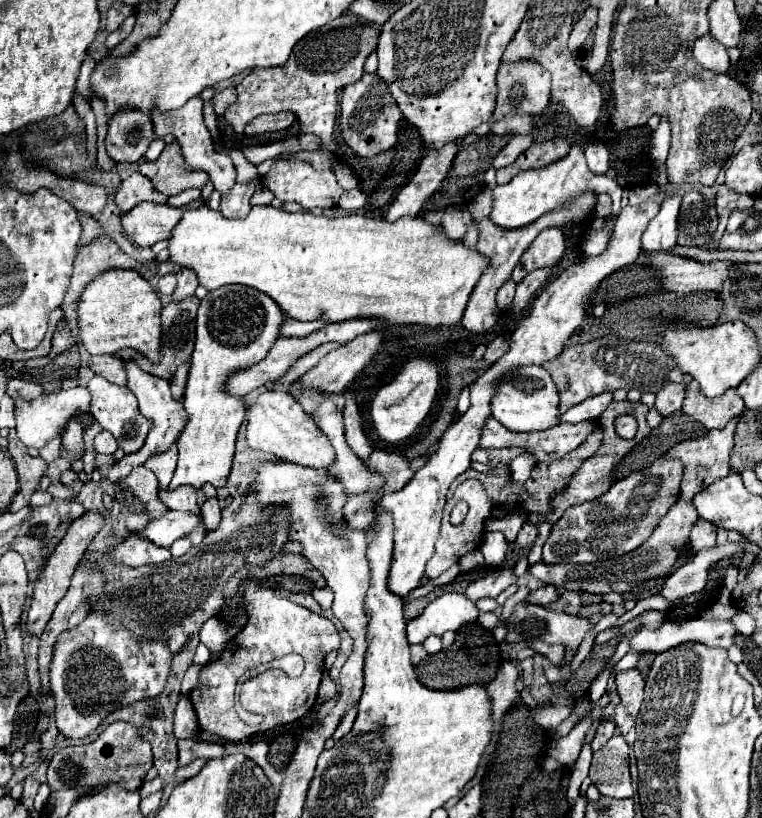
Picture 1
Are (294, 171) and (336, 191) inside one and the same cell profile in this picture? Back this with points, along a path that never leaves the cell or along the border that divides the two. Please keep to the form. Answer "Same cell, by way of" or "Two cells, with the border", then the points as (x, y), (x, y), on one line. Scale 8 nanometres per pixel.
Same cell, by way of (312, 175)

